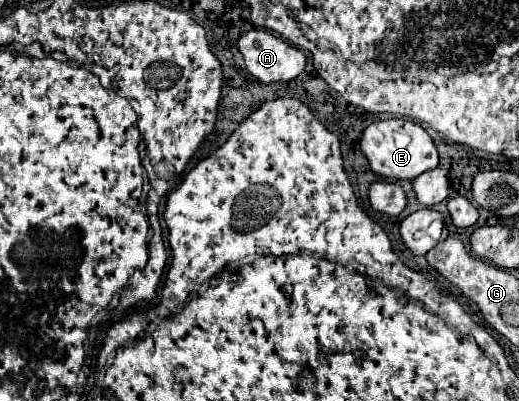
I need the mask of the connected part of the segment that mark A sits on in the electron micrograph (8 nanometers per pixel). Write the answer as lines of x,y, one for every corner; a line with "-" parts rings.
250,29
238,39
246,69
262,83
290,81
306,67
306,55
264,29

